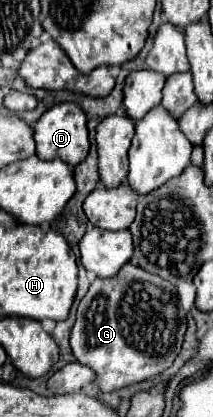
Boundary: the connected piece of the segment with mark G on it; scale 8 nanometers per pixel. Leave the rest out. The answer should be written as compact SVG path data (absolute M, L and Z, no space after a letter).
M125 263L117 275L109 279L95 279L91 283L87 295L79 301L77 319L71 329L69 345L73 349L77 363L95 371L93 397L97 397L101 393L113 393L123 387L143 383L167 371L181 351L185 329L187 329L187 319L179 303L175 285L171 285L165 279L157 279L157 275L141 271L141 267L137 265Z

